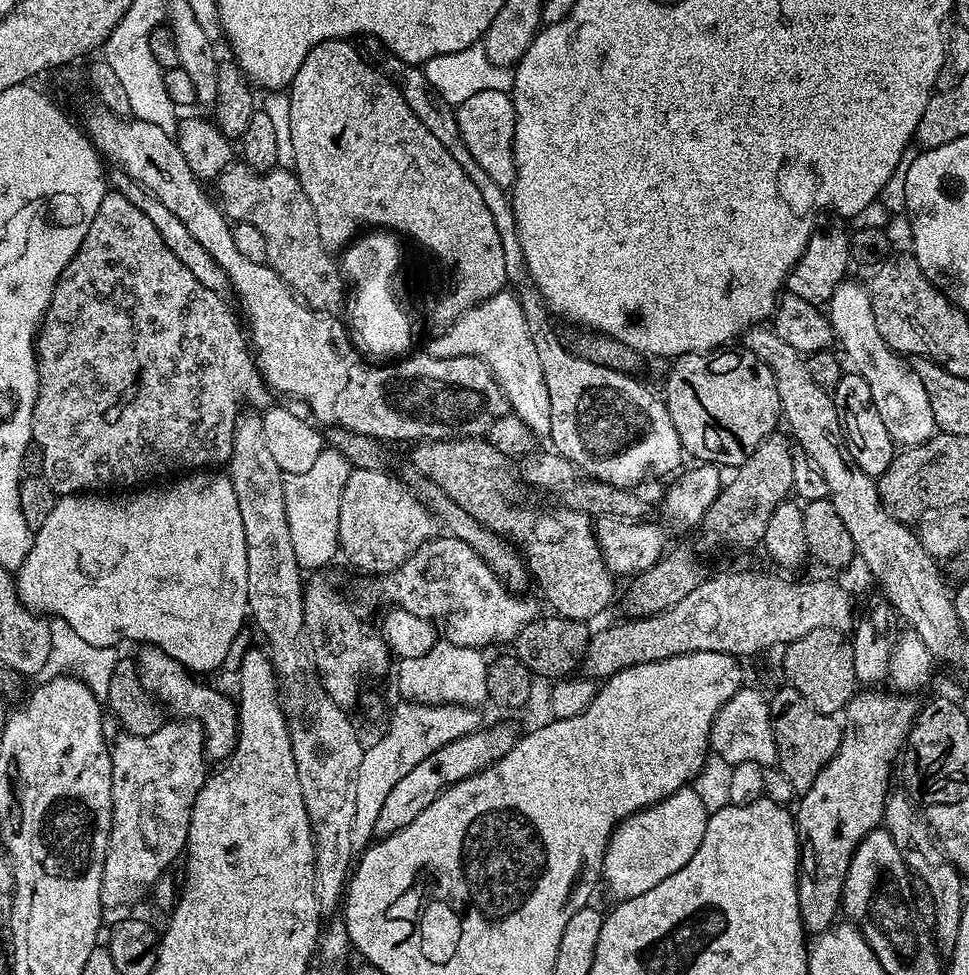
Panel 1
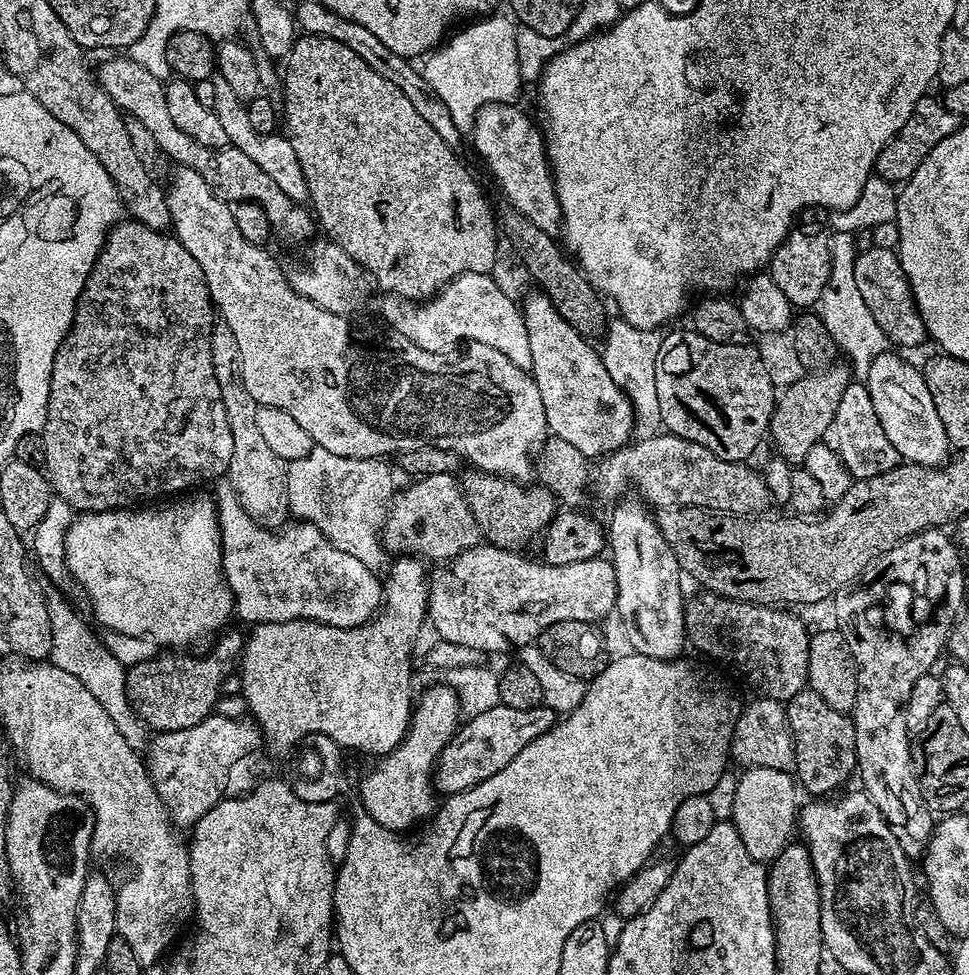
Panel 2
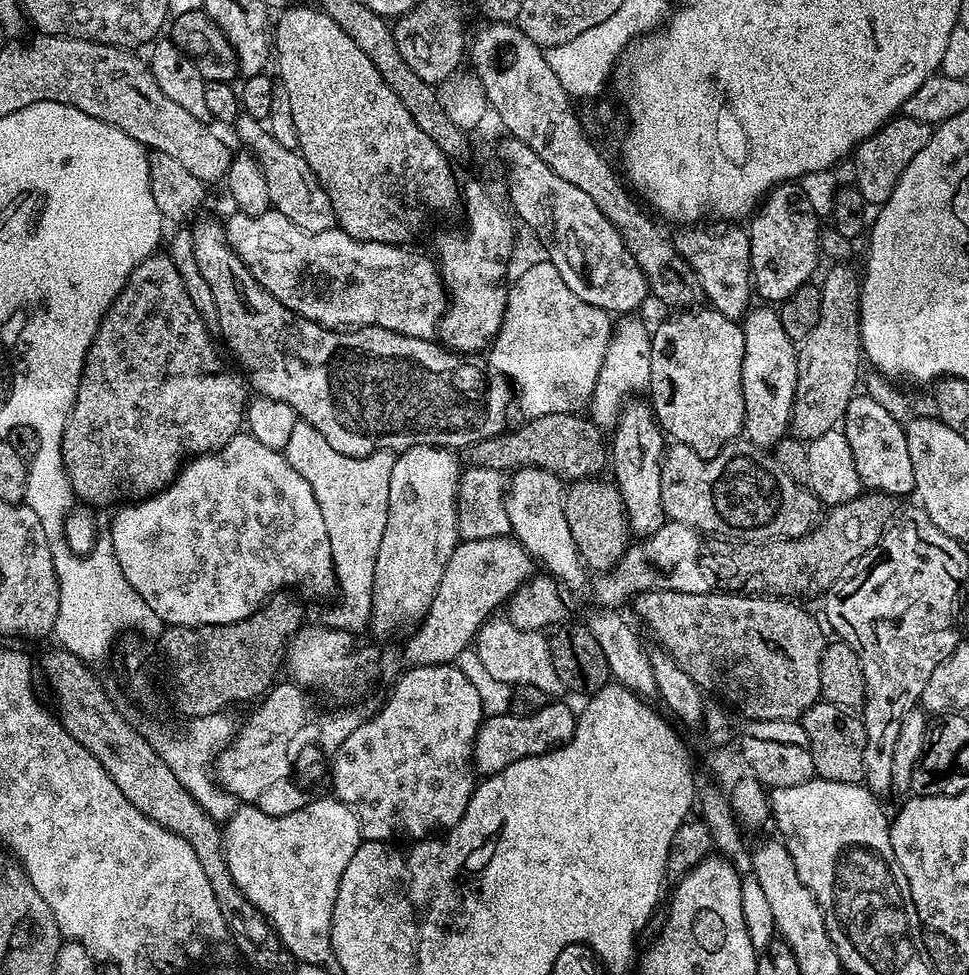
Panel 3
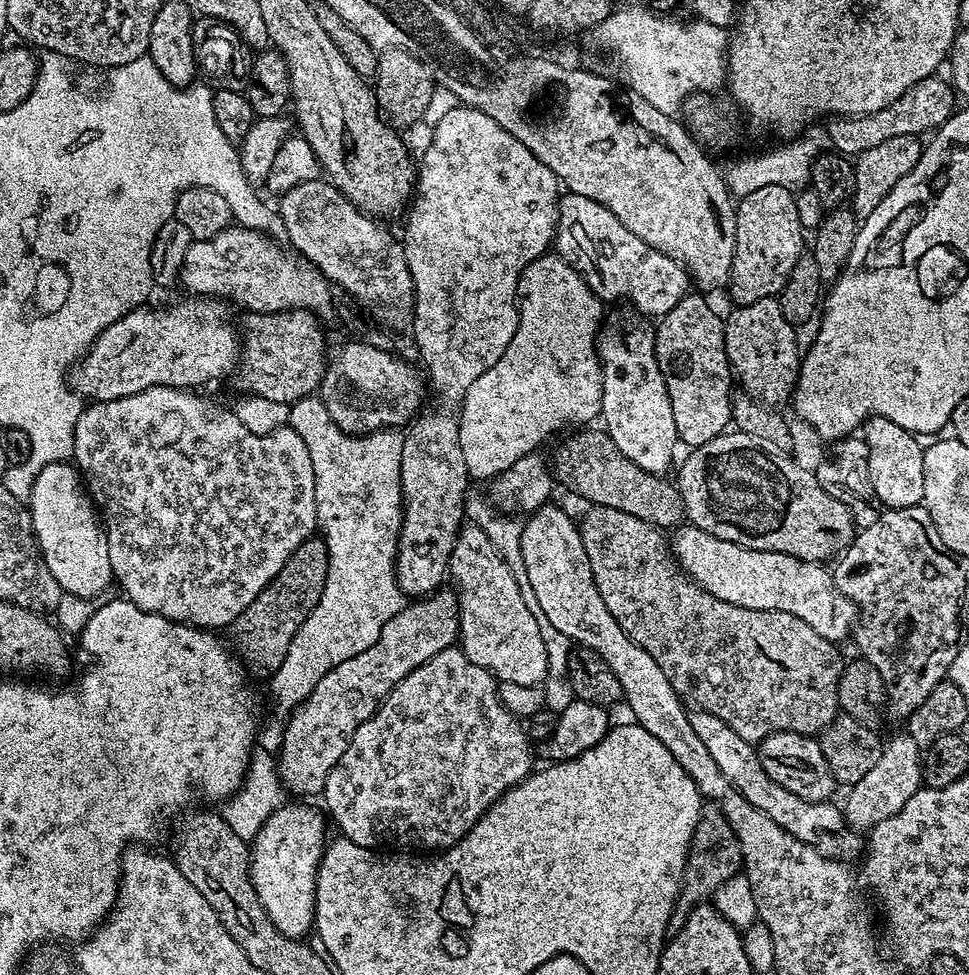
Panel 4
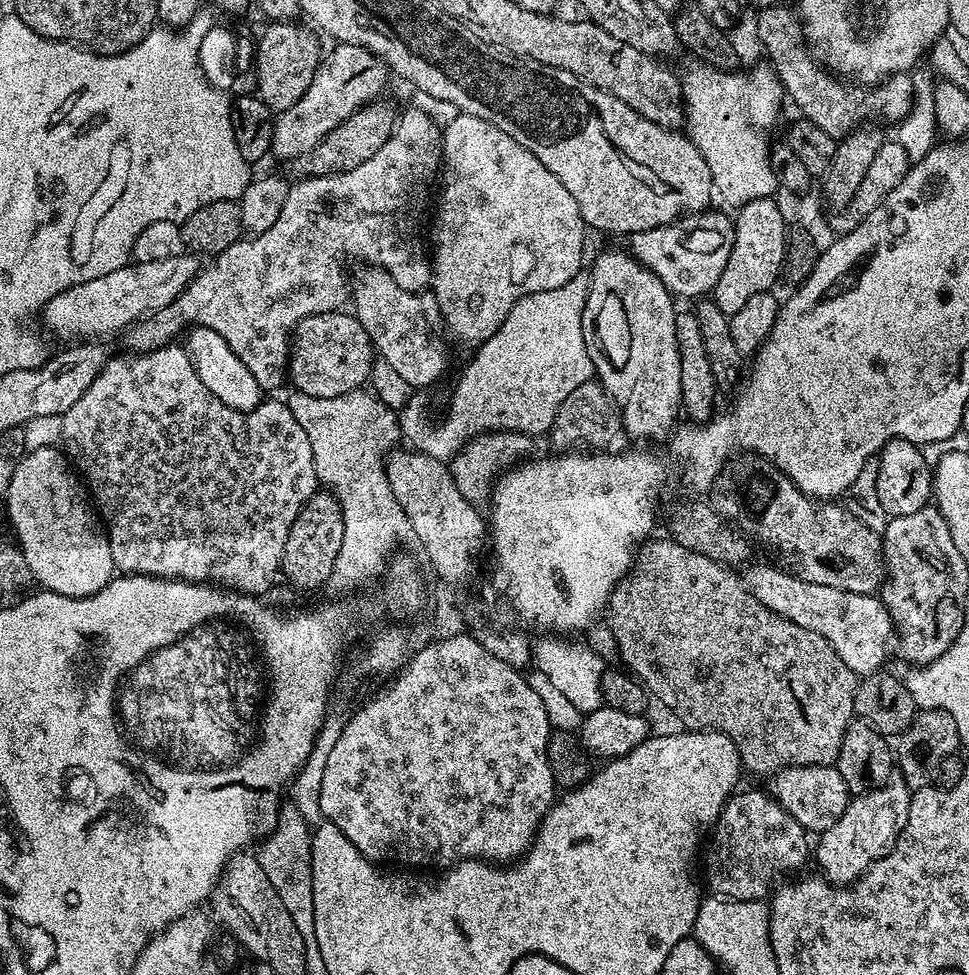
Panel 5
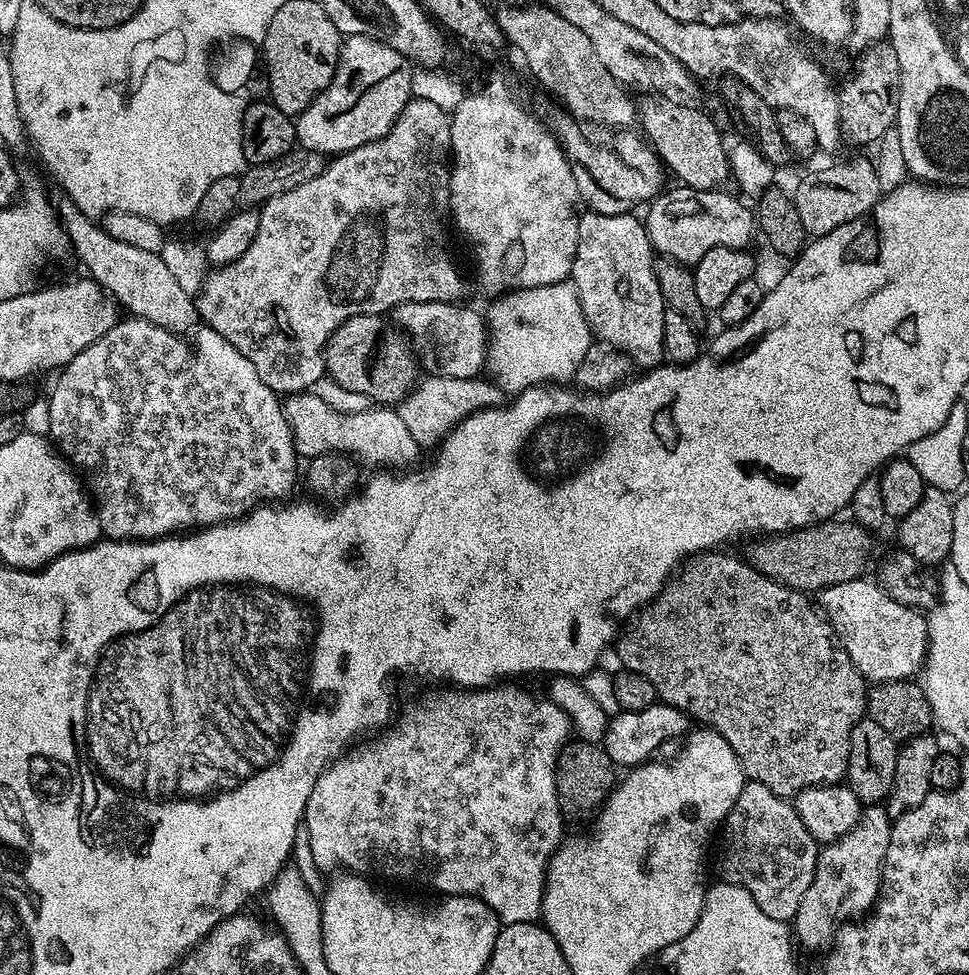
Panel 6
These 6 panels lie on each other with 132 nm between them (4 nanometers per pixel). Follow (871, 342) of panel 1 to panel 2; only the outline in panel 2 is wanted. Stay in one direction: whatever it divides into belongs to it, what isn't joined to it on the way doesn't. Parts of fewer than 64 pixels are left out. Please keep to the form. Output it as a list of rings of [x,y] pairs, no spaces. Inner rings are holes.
[[[892,350],[880,353],[871,363],[866,381],[870,402],[874,402],[878,422],[882,422],[886,438],[894,442],[894,450],[898,450],[901,458],[909,464],[939,468],[950,456],[946,426],[942,426],[942,418],[938,418],[938,406],[934,406],[923,371],[919,367],[912,368],[910,361],[894,353]]]

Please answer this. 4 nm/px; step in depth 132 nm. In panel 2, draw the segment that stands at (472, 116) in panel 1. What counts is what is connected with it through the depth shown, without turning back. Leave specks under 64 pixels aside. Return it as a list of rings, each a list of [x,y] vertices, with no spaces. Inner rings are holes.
[[[487,104],[478,110],[470,133],[472,144],[484,159],[490,175],[504,191],[503,199],[518,209],[543,232],[559,233],[562,213],[556,183],[552,180],[552,167],[548,164],[548,150],[544,146],[544,133],[516,104]]]

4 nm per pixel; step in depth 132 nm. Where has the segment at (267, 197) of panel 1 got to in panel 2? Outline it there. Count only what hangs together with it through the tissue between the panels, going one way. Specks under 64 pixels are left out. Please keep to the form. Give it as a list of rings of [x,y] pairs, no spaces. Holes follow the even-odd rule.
[[[131,55],[113,56],[116,57],[98,68],[100,85],[104,87],[106,94],[110,94],[110,98],[121,113],[146,125],[146,130],[154,134],[154,142],[158,142],[161,153],[165,157],[169,156],[170,159],[177,160],[175,162],[177,165],[202,174],[202,178],[206,178],[213,192],[225,202],[255,200],[266,210],[266,216],[272,223],[272,231],[277,237],[285,236],[288,240],[305,240],[305,242],[313,239],[313,213],[303,203],[292,200],[290,194],[286,194],[274,182],[274,178],[270,178],[270,174],[266,174],[266,170],[262,170],[262,166],[254,162],[254,158],[249,158],[247,154],[242,154],[242,150],[231,146],[226,148],[202,146],[202,142],[186,134],[186,130],[182,130],[176,125],[174,118],[170,118],[170,109],[167,108],[164,97],[165,81],[150,74],[146,66],[134,62]]]

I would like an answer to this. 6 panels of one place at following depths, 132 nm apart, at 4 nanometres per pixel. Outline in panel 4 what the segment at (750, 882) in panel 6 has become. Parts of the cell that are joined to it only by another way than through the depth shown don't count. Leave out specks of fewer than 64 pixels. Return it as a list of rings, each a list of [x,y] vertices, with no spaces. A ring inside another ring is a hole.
[[[711,802],[705,803],[700,809],[698,826],[694,826],[694,838],[688,847],[684,876],[680,880],[680,895],[677,896],[676,904],[668,919],[667,935],[677,936],[693,908],[697,904],[705,903],[726,881],[737,876],[741,868],[740,843],[730,822],[726,822],[718,805]]]

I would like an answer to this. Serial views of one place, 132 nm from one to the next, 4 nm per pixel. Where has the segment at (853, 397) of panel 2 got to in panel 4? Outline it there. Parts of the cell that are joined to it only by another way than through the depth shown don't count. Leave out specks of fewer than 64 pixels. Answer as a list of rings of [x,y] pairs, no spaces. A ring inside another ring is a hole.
[[[872,416],[862,425],[862,438],[870,454],[870,482],[874,482],[874,494],[885,509],[914,508],[924,499],[922,482],[922,458],[924,448],[913,433],[907,432],[890,418]]]

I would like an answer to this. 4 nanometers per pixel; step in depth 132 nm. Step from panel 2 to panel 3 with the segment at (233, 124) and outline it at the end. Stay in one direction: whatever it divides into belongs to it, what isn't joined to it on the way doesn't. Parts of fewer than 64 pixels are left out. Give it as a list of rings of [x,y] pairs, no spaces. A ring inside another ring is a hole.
[[[247,114],[238,117],[234,131],[240,135],[240,140],[244,143],[241,145],[259,162],[266,178],[266,187],[270,190],[270,202],[275,211],[286,214],[286,218],[290,218],[294,226],[302,226],[302,230],[311,232],[330,230],[336,224],[336,215],[326,190],[318,182],[314,170],[310,170],[306,158],[301,156],[296,148],[282,146],[282,142],[275,140],[261,121]]]

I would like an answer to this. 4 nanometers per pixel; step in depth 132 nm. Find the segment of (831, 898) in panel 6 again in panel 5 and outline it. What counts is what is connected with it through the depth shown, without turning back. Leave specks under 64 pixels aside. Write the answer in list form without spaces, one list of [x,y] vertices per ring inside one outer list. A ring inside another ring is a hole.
[[[900,778],[889,779],[887,784],[881,788],[871,788],[868,792],[853,795],[845,806],[845,812],[829,829],[819,833],[817,842],[814,844],[814,864],[818,867],[819,875],[823,876],[833,886],[847,886],[859,880],[860,875],[881,856],[887,853],[888,849],[896,842],[896,837],[906,826],[908,811],[912,801],[912,792]]]

